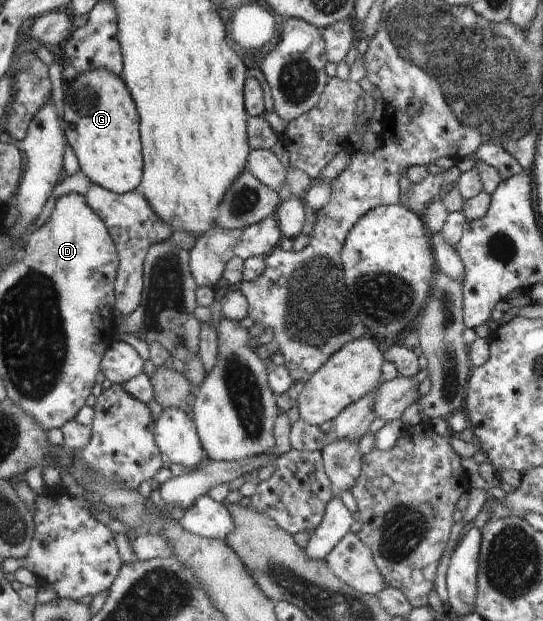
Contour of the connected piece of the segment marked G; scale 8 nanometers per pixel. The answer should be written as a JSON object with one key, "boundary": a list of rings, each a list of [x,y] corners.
{"boundary":[[[91,69],[68,80],[60,96],[64,99],[63,117],[67,123],[64,129],[66,143],[69,143],[75,152],[81,171],[93,184],[116,194],[137,190],[141,185],[144,170],[139,129],[140,117],[125,82],[112,71]]]}

